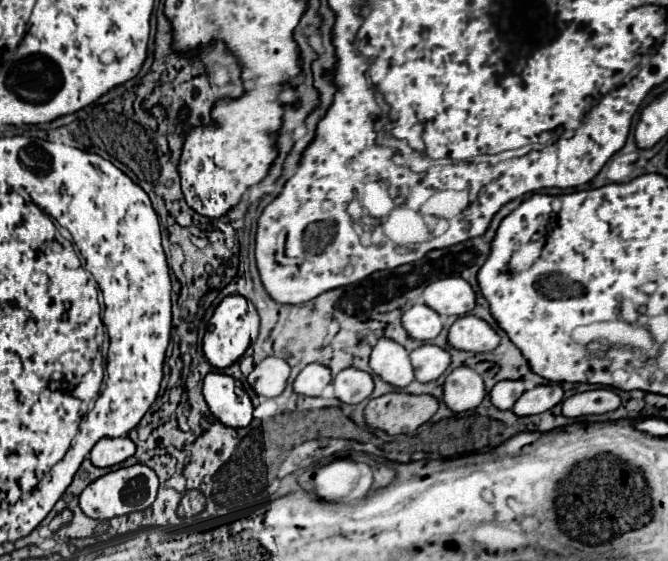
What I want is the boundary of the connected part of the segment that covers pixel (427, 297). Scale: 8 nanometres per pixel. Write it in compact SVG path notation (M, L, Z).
M446 277L430 283L422 293L422 301L438 315L462 317L474 309L476 295L462 277Z

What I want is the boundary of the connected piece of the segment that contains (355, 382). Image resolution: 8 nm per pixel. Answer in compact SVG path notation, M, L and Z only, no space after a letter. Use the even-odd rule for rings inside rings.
M348 367L334 377L334 395L346 405L356 405L370 397L374 389L374 381L368 373Z

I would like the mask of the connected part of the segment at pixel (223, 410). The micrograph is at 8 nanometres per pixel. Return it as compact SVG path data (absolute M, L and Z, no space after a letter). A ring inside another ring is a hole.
M208 373L204 377L204 399L212 411L212 415L224 423L226 427L248 427L252 421L252 401L248 395L238 397L234 393L234 377L224 375L224 373Z

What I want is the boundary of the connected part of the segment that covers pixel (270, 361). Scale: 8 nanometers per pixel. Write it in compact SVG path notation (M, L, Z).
M266 357L258 365L254 365L254 371L248 375L248 383L258 395L276 397L284 391L288 377L290 365L286 365L286 361L282 361L280 357Z

